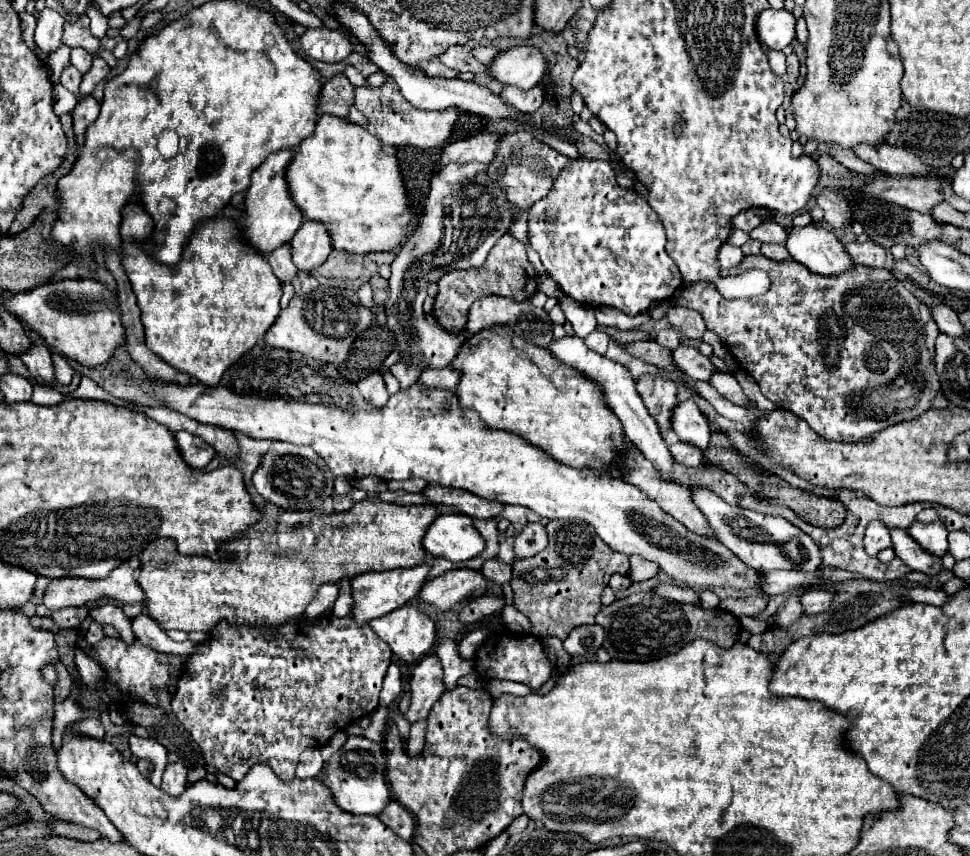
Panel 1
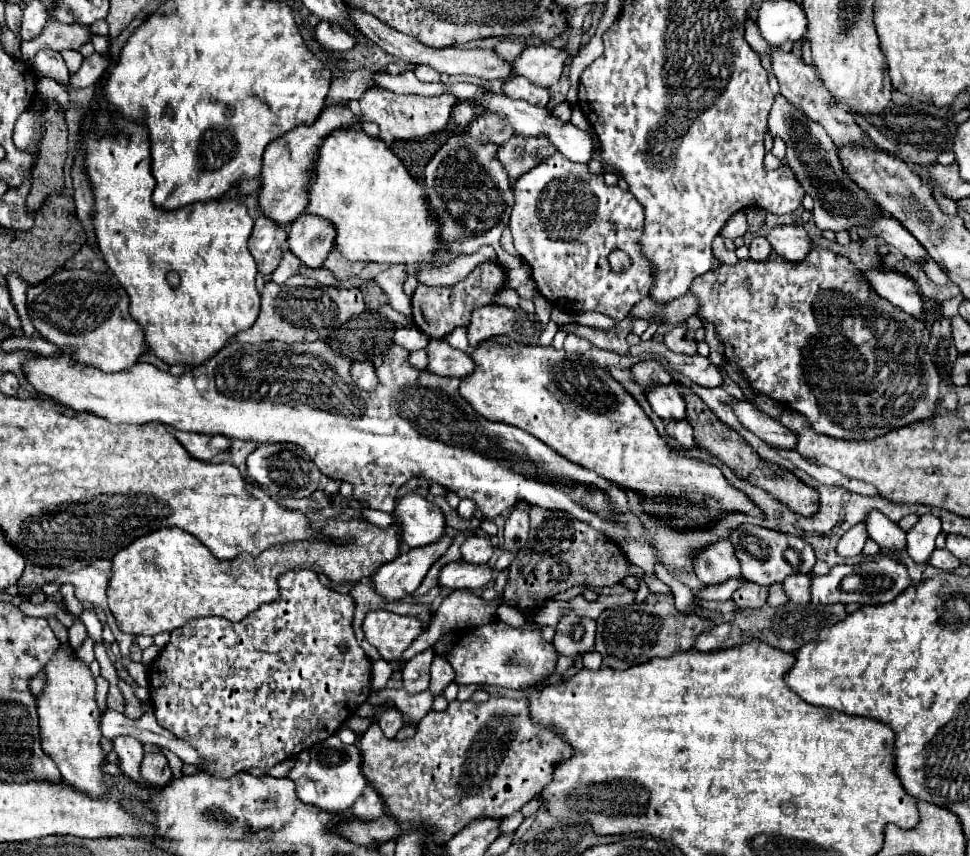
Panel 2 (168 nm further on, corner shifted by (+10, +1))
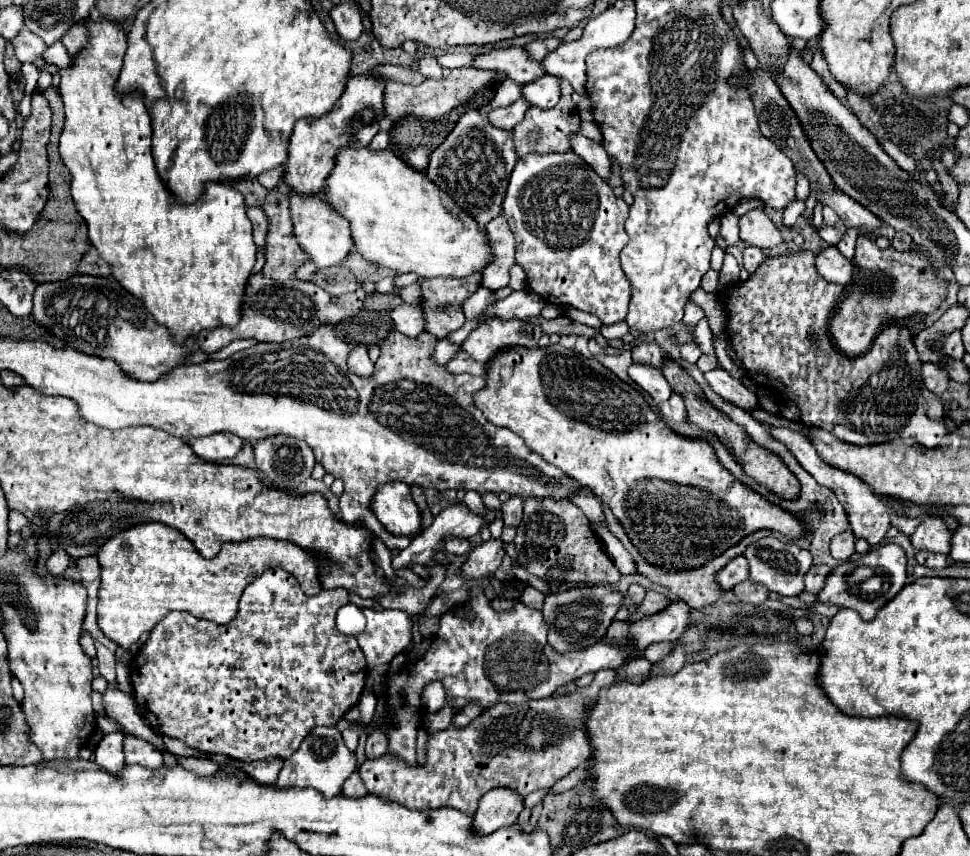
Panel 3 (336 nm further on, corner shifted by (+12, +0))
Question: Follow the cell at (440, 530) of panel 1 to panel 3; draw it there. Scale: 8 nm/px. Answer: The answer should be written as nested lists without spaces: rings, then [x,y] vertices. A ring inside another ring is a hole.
[[[384,484],[372,496],[372,512],[380,524],[396,536],[416,536],[420,532],[420,512],[406,484]]]

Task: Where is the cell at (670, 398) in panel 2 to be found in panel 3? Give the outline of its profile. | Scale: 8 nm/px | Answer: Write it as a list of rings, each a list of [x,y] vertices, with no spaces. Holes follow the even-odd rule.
[[[630,364],[628,368],[628,376],[638,384],[642,386],[656,404],[662,404],[670,398],[672,394],[672,388],[670,384],[666,382],[666,378],[662,376],[662,372],[658,368],[648,368],[644,364]]]

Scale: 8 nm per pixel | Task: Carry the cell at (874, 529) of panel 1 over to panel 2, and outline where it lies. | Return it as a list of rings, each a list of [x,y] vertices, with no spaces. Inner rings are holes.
[[[858,523],[848,533],[842,535],[842,539],[838,541],[838,553],[842,557],[856,557],[856,555],[862,553],[862,547],[864,547],[866,539],[868,539],[866,523]]]

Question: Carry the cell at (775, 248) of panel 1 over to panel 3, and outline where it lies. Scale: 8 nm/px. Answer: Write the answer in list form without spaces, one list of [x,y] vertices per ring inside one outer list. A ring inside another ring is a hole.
[[[746,246],[746,250],[744,250],[744,268],[746,268],[746,272],[748,274],[754,274],[758,270],[758,266],[762,264],[764,258],[766,256],[764,256],[764,252],[760,248]]]

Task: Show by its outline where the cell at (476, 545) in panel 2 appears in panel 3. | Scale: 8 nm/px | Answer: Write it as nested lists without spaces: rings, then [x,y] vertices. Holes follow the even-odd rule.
[[[448,538],[448,544],[444,544],[444,550],[448,554],[464,554],[468,552],[472,546],[468,540],[462,540],[462,538]]]

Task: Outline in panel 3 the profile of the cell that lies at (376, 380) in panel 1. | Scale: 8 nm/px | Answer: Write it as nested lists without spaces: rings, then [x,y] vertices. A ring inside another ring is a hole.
[[[356,344],[356,346],[350,350],[348,368],[350,368],[350,372],[354,372],[354,374],[358,374],[358,376],[370,376],[370,374],[372,374],[374,364],[372,364],[372,360],[368,358],[368,350],[366,350],[364,344]]]

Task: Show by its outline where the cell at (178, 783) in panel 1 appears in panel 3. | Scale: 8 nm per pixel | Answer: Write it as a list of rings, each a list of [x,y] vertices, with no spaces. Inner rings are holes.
[[[126,734],[124,736],[124,760],[126,764],[140,764],[140,766],[146,766],[146,768],[160,768],[164,762],[162,762],[162,752],[152,746],[150,742],[138,738],[138,736],[130,736]]]

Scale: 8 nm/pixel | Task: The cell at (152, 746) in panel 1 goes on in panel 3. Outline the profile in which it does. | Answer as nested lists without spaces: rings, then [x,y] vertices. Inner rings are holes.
[[[120,732],[106,734],[100,744],[96,746],[96,764],[106,768],[108,772],[118,772],[124,766],[124,752],[122,752],[124,736]]]

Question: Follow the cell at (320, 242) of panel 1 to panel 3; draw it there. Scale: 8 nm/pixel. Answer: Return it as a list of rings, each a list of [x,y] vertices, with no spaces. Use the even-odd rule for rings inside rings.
[[[290,192],[290,212],[292,212],[292,222],[294,222],[294,234],[298,244],[304,248],[308,258],[316,262],[316,266],[338,266],[342,264],[348,254],[352,252],[352,232],[348,226],[348,220],[344,220],[336,210],[318,196],[304,196],[298,192]]]

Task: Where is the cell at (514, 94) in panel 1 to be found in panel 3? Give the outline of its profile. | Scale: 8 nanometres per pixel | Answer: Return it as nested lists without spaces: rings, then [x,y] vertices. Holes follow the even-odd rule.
[[[546,74],[540,80],[534,80],[532,84],[526,84],[522,88],[522,92],[524,92],[524,98],[532,106],[552,108],[560,100],[560,78]]]

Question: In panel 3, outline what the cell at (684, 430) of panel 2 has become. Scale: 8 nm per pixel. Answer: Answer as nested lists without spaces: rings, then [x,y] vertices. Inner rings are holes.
[[[674,392],[674,394],[670,396],[670,400],[668,400],[668,404],[662,404],[662,406],[660,406],[660,414],[662,414],[662,418],[664,418],[666,422],[670,422],[670,424],[676,424],[676,422],[686,420],[686,408],[684,408],[682,396]]]

